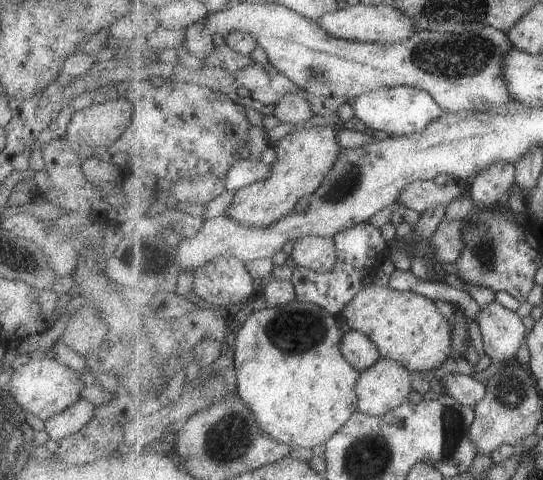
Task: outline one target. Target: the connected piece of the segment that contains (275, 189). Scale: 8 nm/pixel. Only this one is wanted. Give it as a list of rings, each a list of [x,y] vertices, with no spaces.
[[[341,123],[312,126],[286,134],[277,148],[277,160],[271,165],[270,177],[235,192],[225,215],[247,226],[268,227],[290,215],[300,198],[312,196],[335,167],[343,148],[336,141]]]

